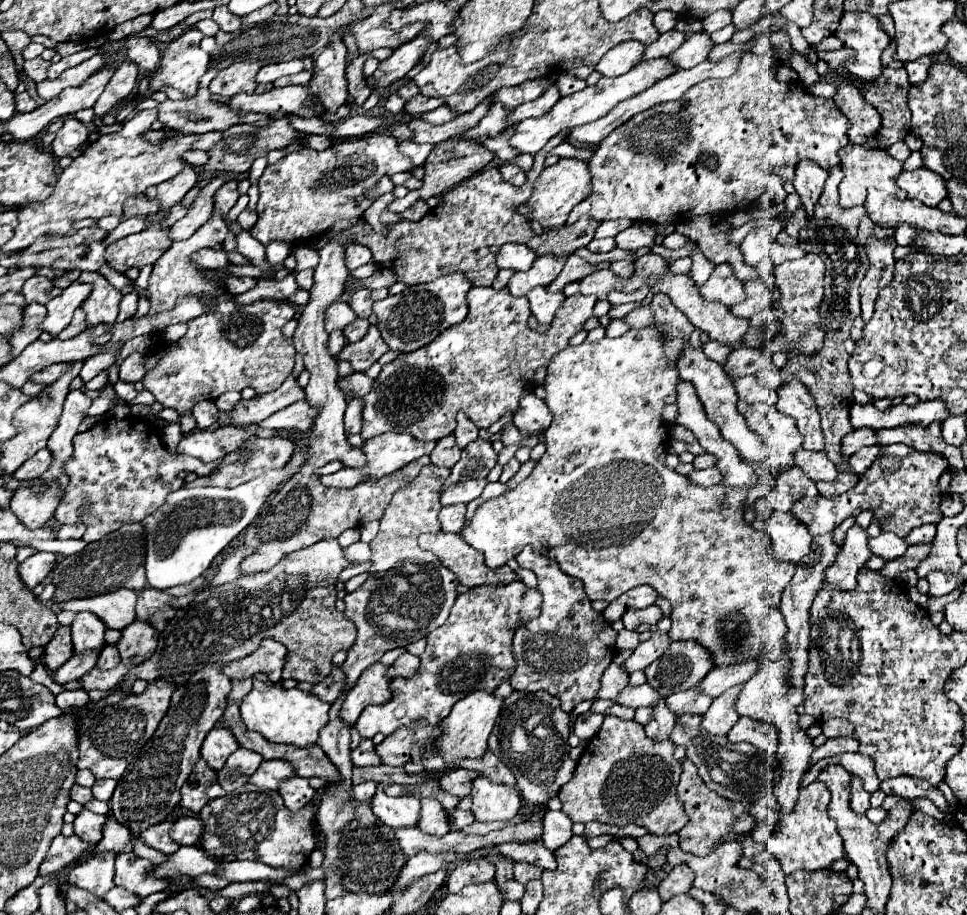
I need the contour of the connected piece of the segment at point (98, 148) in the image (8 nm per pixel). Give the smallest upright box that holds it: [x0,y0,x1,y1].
[1,109,199,253]

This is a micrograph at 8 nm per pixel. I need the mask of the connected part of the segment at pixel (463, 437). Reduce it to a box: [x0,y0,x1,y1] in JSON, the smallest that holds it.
[453,411,479,449]

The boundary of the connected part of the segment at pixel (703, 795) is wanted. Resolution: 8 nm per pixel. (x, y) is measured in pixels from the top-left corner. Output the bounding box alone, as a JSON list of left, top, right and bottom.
[677,759,755,855]

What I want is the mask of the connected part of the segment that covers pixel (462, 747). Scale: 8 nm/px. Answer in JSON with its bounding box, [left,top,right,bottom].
[435,691,503,763]

